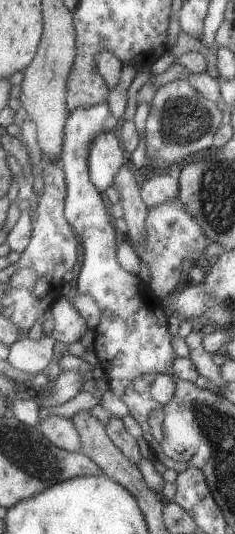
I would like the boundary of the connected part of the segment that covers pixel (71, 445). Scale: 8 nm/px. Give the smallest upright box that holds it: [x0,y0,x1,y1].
[38,414,83,452]

